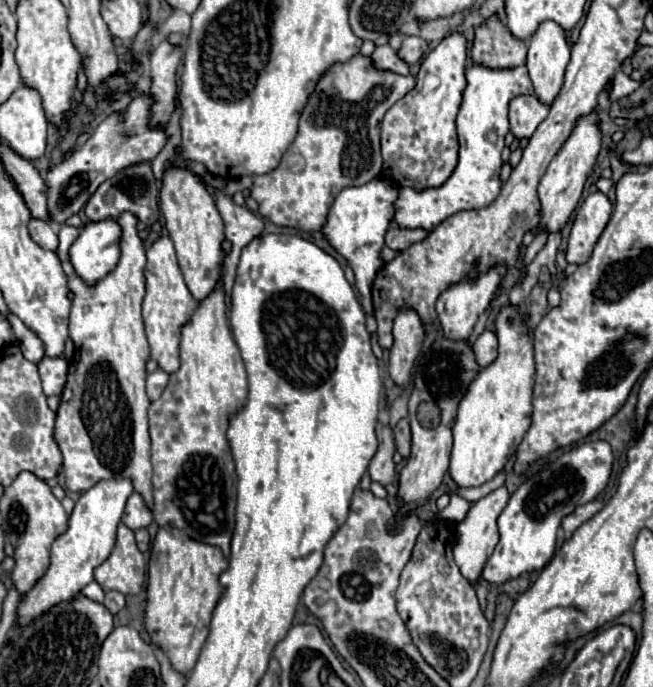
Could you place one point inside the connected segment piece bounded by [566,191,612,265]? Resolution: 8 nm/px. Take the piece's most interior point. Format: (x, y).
(591, 217)

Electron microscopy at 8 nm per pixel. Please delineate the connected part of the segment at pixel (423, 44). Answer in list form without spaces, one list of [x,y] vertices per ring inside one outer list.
[[[410,35],[410,37],[406,37],[404,39],[404,43],[402,43],[402,47],[400,47],[400,57],[408,63],[408,65],[412,65],[412,63],[418,63],[420,61],[420,57],[428,51],[428,41],[424,41],[422,37],[416,37],[416,35]]]

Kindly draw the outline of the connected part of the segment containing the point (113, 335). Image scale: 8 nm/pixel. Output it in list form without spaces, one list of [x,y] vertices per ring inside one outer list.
[[[132,213],[118,217],[122,225],[120,261],[114,271],[102,277],[98,283],[88,285],[78,275],[68,279],[68,289],[74,293],[70,309],[70,339],[74,341],[74,357],[68,369],[68,383],[62,393],[62,401],[56,415],[56,441],[64,455],[66,487],[70,491],[88,491],[104,479],[132,479],[134,491],[142,495],[148,509],[152,509],[152,463],[150,463],[150,433],[148,433],[148,405],[146,395],[146,361],[150,359],[150,347],[142,323],[142,299],[144,299],[144,265],[146,251],[136,235],[138,219]]]

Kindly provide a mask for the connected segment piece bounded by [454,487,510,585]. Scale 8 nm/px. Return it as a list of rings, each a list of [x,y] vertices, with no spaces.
[[[500,487],[496,491],[492,491],[490,495],[482,497],[480,501],[472,503],[466,519],[462,523],[458,523],[456,527],[456,543],[454,543],[454,561],[460,569],[460,573],[470,581],[470,585],[476,585],[482,577],[482,569],[488,561],[488,557],[492,555],[496,543],[498,543],[498,527],[496,527],[496,519],[500,515],[500,511],[506,507],[510,495],[506,491],[506,487]]]

